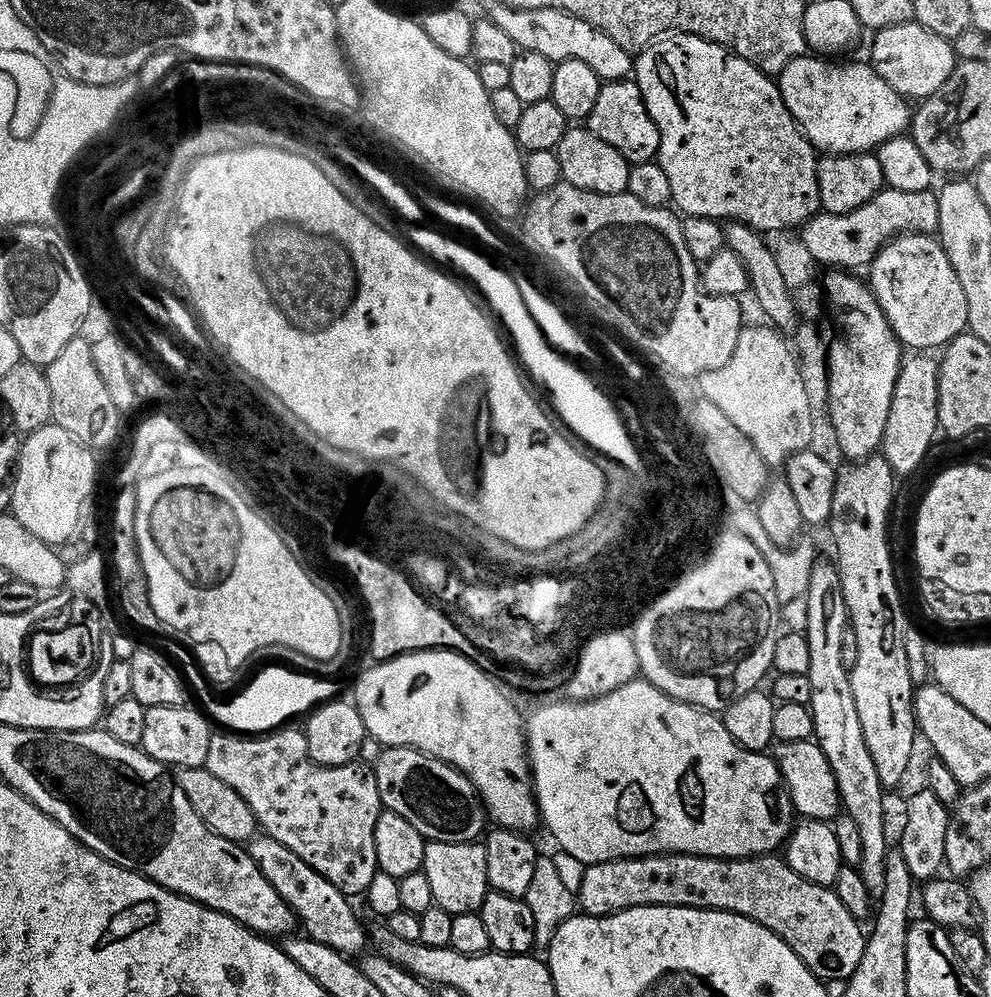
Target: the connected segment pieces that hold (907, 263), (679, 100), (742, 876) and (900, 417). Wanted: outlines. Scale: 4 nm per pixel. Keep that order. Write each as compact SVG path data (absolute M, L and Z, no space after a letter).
M924 234L901 235L899 238L889 240L880 249L880 253L870 265L870 273L872 272L870 287L901 345L908 347L909 344L908 348L912 350L932 350L928 348L940 347L943 349L969 331L968 303L962 290L960 276L954 264L950 262L943 243L935 235L932 235L933 237L920 235Z
M690 32L665 35L649 44L643 52L635 57L635 83L639 84L640 93L644 95L646 110L660 131L658 163L672 187L672 199L675 207L680 207L684 211L685 217L704 217L717 222L741 220L742 223L749 224L752 228L761 228L764 234L780 234L785 230L792 230L788 228L797 227L796 229L799 229L821 211L822 205L818 190L818 164L820 161L818 150L808 139L804 129L796 123L784 100L784 93L781 92L779 83L775 79L771 80L767 74L769 75L759 63L753 62L749 57L739 55L712 40L705 40L703 36L694 36Z
M649 854L625 856L589 864L585 867L581 878L581 890L578 895L579 911L585 916L610 916L614 912L625 912L628 908L673 904L679 908L717 908L720 912L736 912L739 916L758 921L771 932L777 932L817 976L827 978L829 981L849 981L862 962L867 939L865 930L863 932L860 929L861 921L846 908L837 889L832 886L827 888L824 882L808 881L801 874L796 874L783 859L752 859Z
M910 352L901 357L900 374L895 388L895 402L888 403L888 416L885 416L884 428L881 431L880 440L877 440L877 444L874 447L874 450L876 451L877 454L882 456L886 455L886 459L889 465L891 466L895 477L900 480L902 480L902 478L910 478L921 470L930 452L930 448L932 446L934 436L936 432L938 434L940 430L939 427L940 419L938 418L938 382L940 381L940 369L939 369L939 363L935 359L932 360L928 356L931 355L922 352Z

